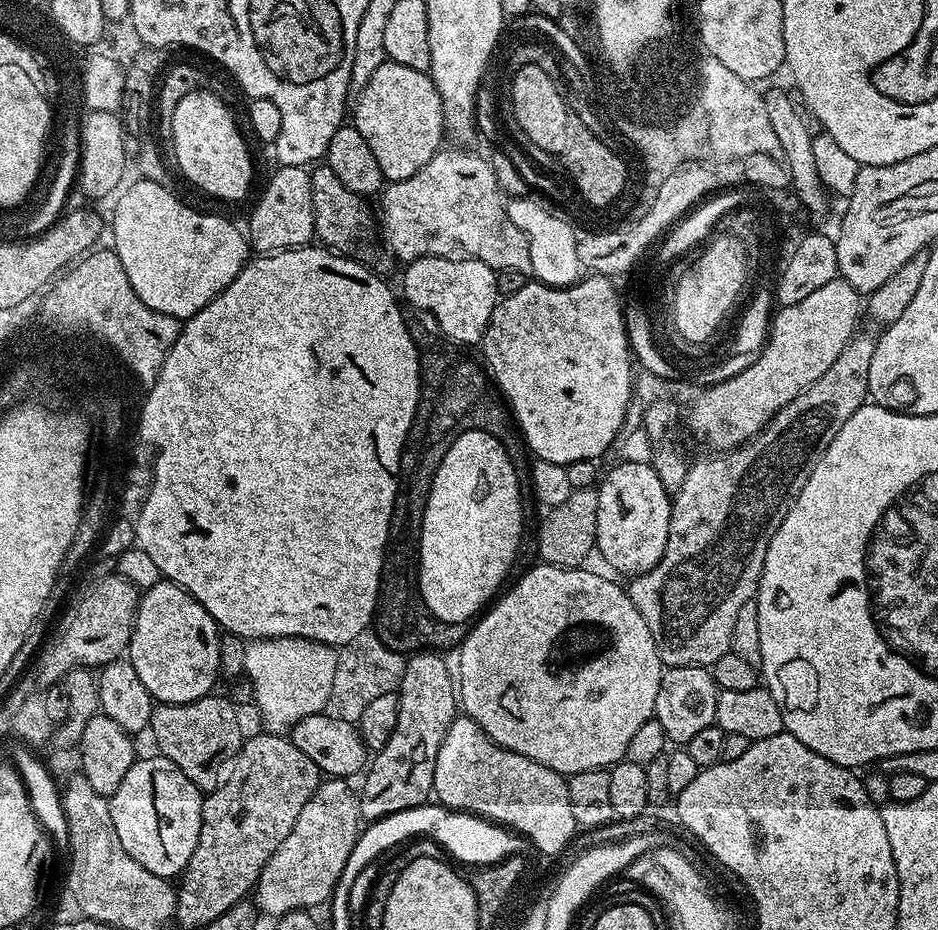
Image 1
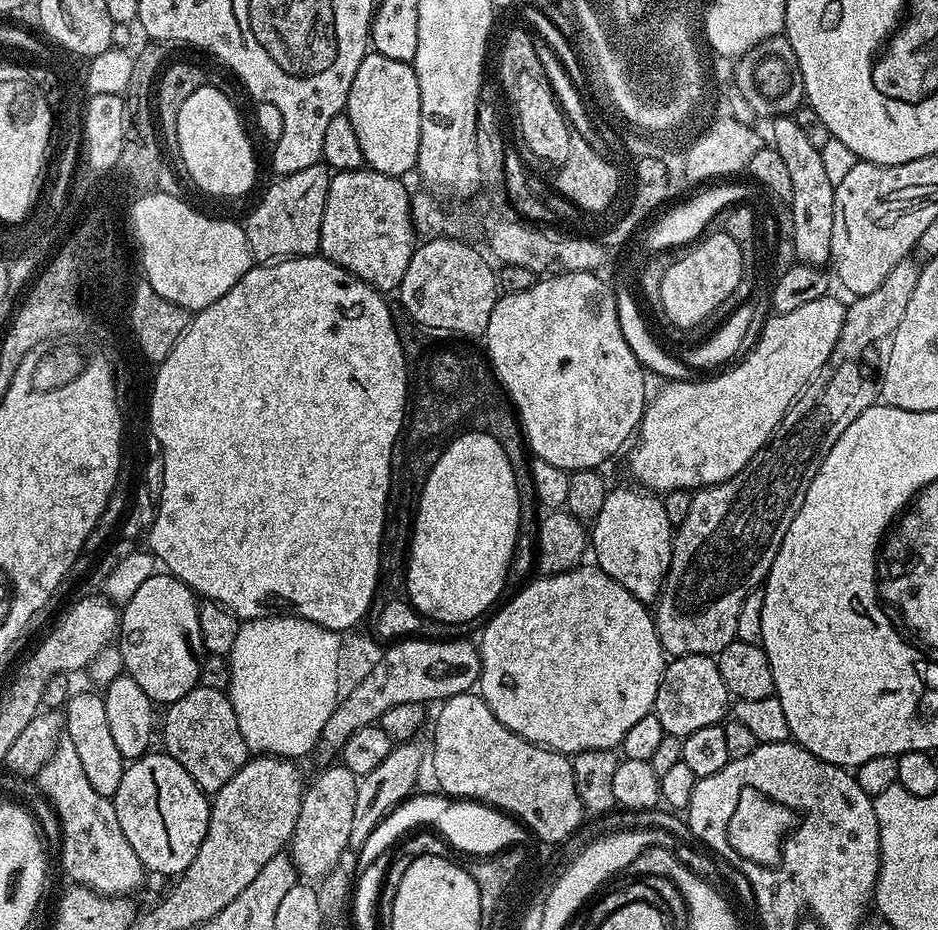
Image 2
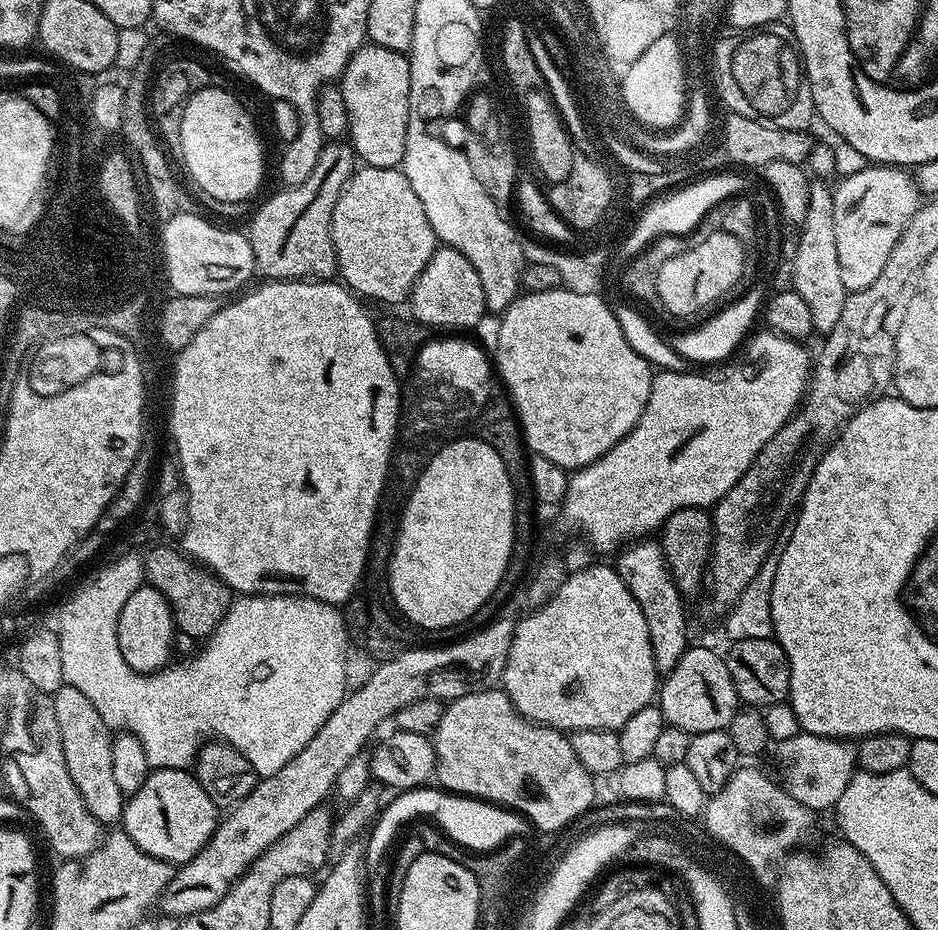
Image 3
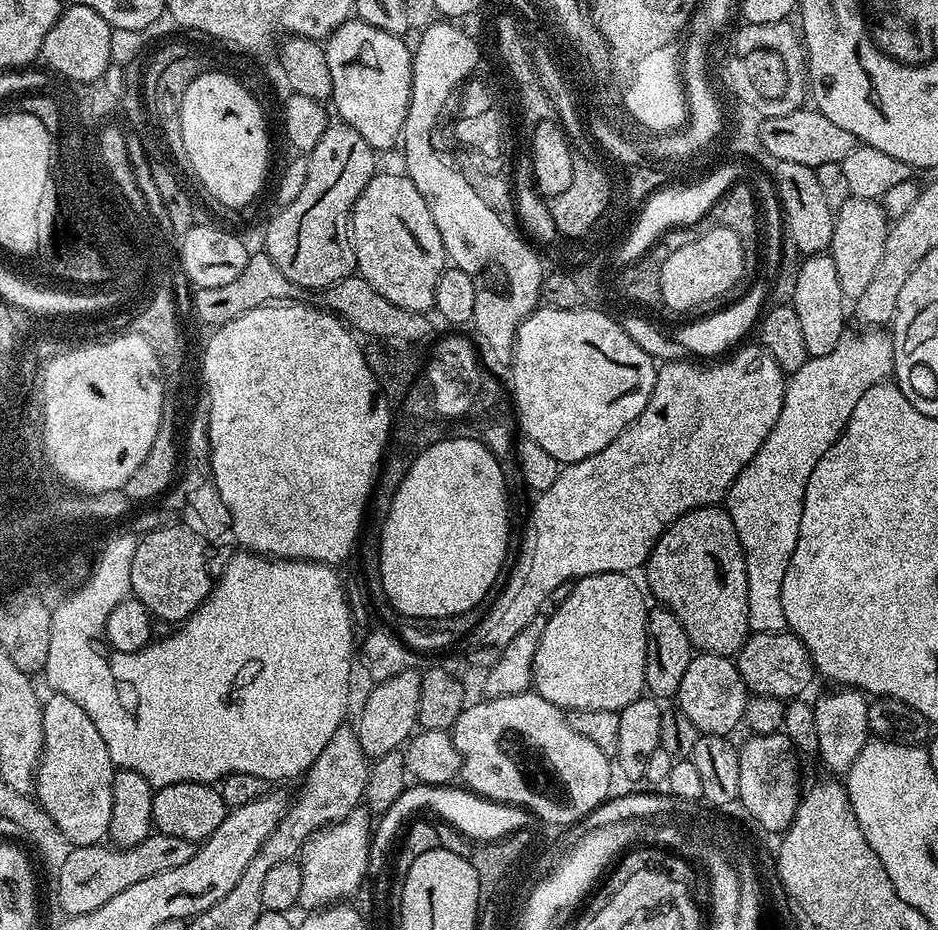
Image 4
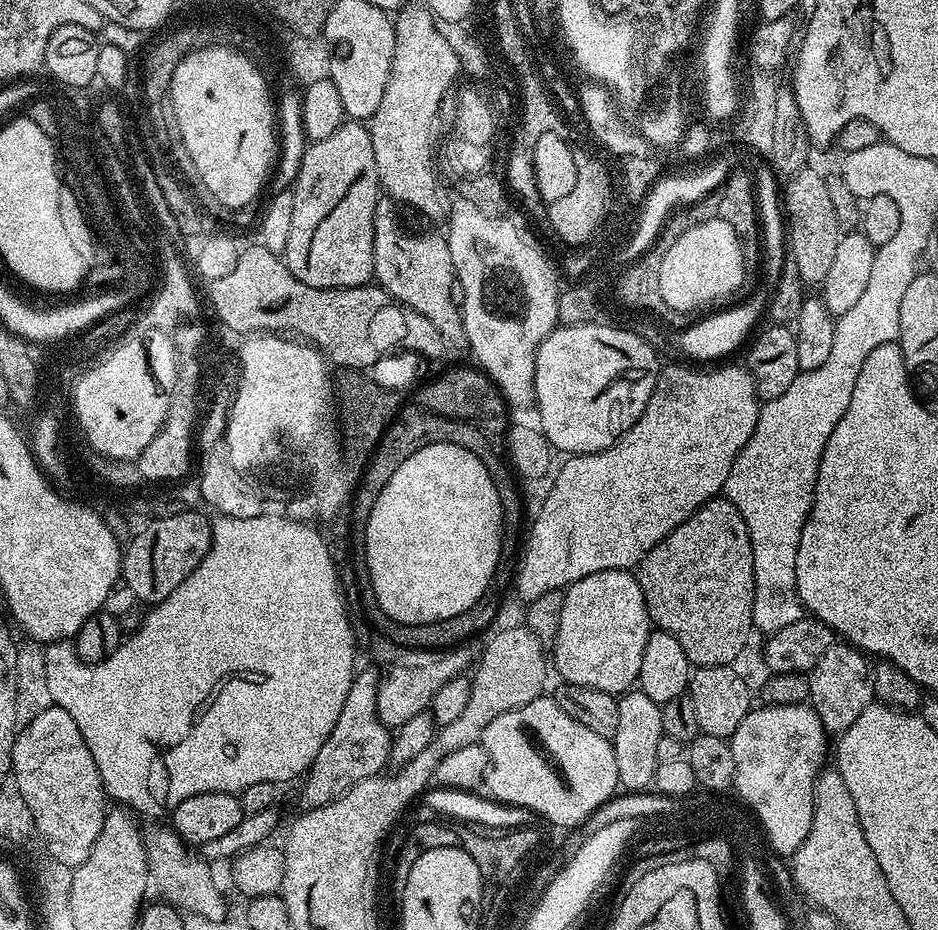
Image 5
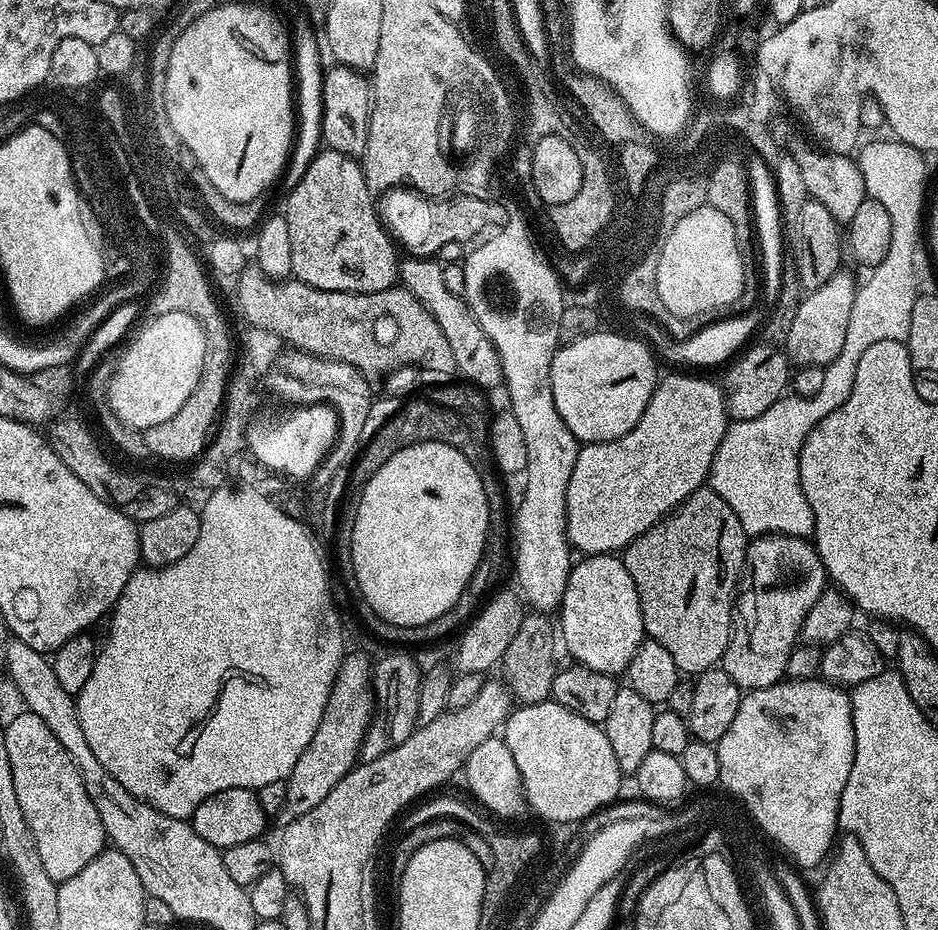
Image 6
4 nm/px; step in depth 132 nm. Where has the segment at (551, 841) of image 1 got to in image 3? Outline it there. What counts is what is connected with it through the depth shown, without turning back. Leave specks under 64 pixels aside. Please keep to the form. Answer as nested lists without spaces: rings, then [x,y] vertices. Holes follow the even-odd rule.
[[[503,690],[475,692],[474,694],[459,696],[457,700],[451,701],[451,703],[445,707],[444,713],[442,714],[442,722],[438,722],[438,726],[436,727],[434,747],[436,750],[435,775],[438,777],[438,780],[440,776],[441,782],[445,784],[441,785],[443,785],[449,793],[503,806],[519,814],[521,817],[527,818],[529,821],[532,819],[544,832],[556,832],[559,828],[566,827],[568,823],[571,825],[593,807],[594,802],[592,802],[592,799],[596,796],[596,788],[592,785],[595,784],[594,777],[588,773],[586,766],[582,766],[582,762],[578,760],[578,754],[574,754],[574,746],[572,745],[571,739],[569,739],[565,733],[561,732],[559,728],[548,728],[544,724],[534,724],[532,721],[527,720],[526,717],[512,705],[511,698],[509,698],[508,693]]]

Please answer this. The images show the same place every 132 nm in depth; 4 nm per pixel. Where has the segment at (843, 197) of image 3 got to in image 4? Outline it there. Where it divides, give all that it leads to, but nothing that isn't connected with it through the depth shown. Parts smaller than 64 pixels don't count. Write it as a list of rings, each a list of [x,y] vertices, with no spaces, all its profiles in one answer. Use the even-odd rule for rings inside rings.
[[[854,195],[842,207],[835,209],[834,219],[836,225],[832,231],[830,255],[838,270],[838,286],[842,286],[842,294],[854,302],[862,290],[870,286],[874,270],[878,270],[878,262],[882,262],[882,246],[886,246],[890,221],[876,200]]]

